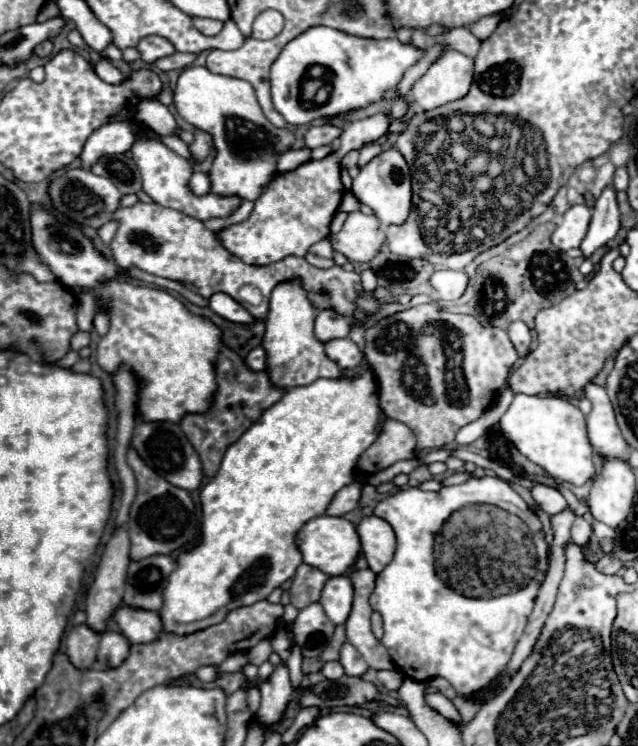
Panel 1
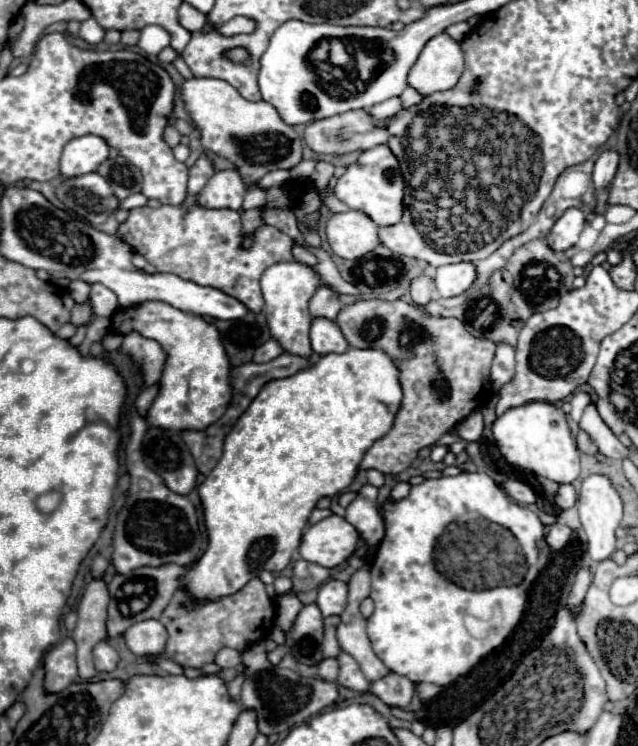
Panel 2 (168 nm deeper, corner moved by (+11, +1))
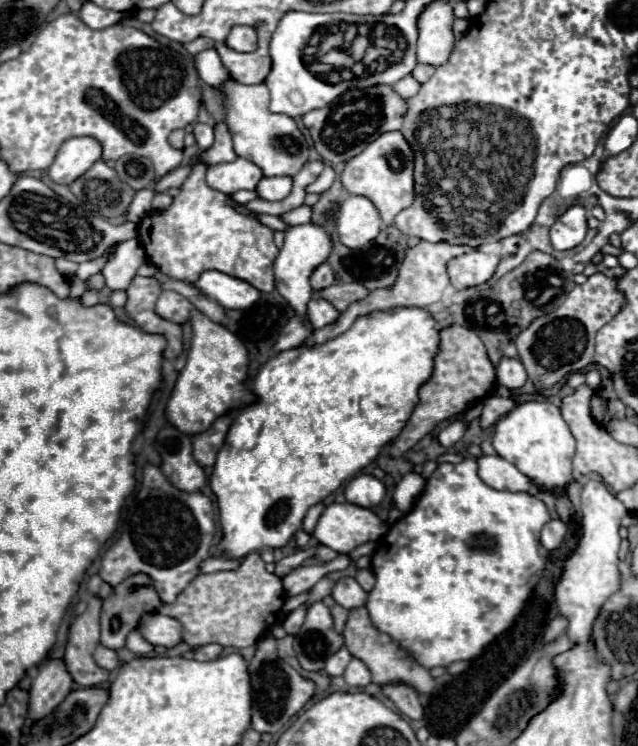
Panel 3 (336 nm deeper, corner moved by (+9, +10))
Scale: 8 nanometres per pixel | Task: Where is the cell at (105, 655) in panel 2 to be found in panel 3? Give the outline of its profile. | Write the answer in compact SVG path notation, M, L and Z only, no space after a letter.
M97 645L95 649L95 663L107 671L113 671L117 665L119 665L119 659L117 659L117 651L115 649L107 649L105 645Z

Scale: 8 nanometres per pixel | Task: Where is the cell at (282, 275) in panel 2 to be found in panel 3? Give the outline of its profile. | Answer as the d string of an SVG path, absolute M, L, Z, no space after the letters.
M315 223L309 225L297 225L297 227L289 227L285 231L285 245L281 247L277 259L273 261L273 273L275 273L275 289L279 291L279 295L291 305L291 309L301 317L303 325L309 327L309 317L307 317L307 303L313 297L313 289L309 285L309 277L311 273L327 261L329 253L331 253L331 237L323 227L317 227Z

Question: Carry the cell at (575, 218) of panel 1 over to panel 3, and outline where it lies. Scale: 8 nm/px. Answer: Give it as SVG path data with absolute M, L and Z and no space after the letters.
M581 205L569 207L551 227L551 243L557 251L577 247L587 233L587 215Z

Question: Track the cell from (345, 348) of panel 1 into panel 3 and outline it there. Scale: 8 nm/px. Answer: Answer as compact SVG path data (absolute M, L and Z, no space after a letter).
M311 299L307 313L309 313L309 321L311 321L313 329L321 329L339 319L339 311L325 299Z

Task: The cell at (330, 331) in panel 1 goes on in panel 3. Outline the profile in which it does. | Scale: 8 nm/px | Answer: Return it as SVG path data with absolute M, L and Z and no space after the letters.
M329 263L319 265L319 267L313 271L313 275L311 275L311 287L313 287L315 291L327 289L327 287L331 287L333 283L335 283L335 273L333 273L333 269L329 267Z

